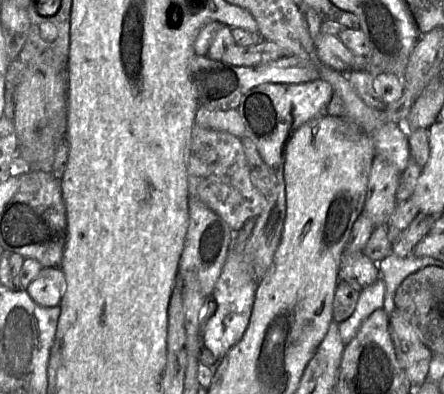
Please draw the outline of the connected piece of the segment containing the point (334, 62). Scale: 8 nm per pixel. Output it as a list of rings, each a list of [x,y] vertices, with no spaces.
[[[319,34],[314,39],[316,55],[321,64],[340,72],[362,70],[368,57],[352,53],[337,36]]]

